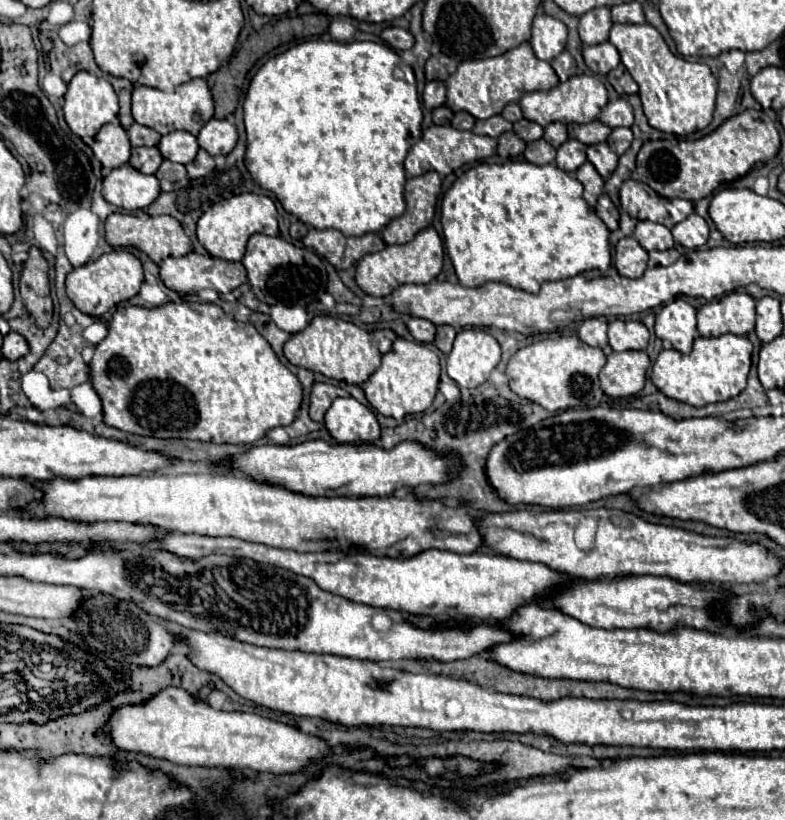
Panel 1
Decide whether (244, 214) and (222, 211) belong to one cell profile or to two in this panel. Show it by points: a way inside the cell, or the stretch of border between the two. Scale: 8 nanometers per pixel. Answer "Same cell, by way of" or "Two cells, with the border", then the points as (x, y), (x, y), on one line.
Same cell, by way of (234, 215)

